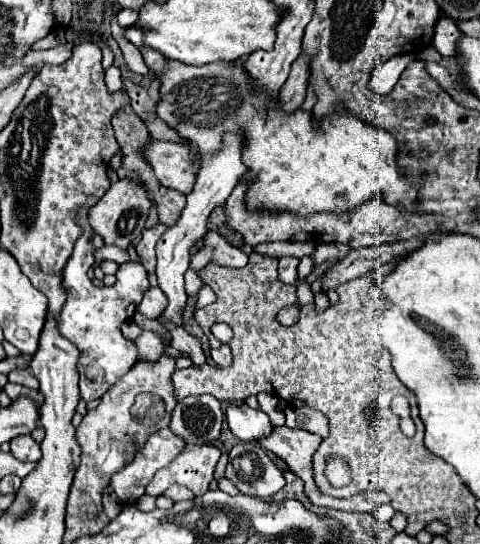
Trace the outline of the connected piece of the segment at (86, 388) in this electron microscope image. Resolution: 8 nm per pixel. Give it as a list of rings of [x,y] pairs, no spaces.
[[[81,208],[75,216],[75,222],[83,228],[83,234],[75,242],[73,254],[67,260],[63,268],[63,288],[67,294],[67,300],[63,304],[63,312],[59,314],[57,328],[59,334],[71,340],[75,348],[79,350],[79,360],[77,360],[77,370],[79,370],[79,390],[83,400],[99,400],[109,386],[113,386],[127,370],[137,360],[137,348],[133,342],[125,340],[121,334],[121,324],[125,324],[137,304],[143,298],[143,292],[149,288],[147,282],[147,270],[143,264],[128,262],[120,265],[116,278],[117,281],[111,288],[97,288],[87,276],[89,264],[95,260],[95,248],[91,244],[93,238],[93,228],[87,224],[87,212],[89,208]]]

